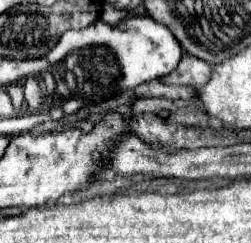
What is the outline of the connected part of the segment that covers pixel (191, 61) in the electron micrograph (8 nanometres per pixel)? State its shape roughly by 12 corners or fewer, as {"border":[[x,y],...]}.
{"border":[[184,55],[178,69],[160,77],[166,85],[208,83],[212,65]]}

